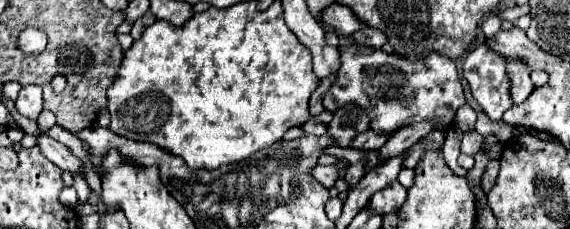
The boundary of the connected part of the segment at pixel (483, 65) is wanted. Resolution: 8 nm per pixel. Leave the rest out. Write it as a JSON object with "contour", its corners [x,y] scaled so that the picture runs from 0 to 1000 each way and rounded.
{"contour":[[[839,197],[832,223],[818,240],[811,310],[846,485],[863,528],[881,520],[884,485],[898,467],[888,258],[856,214],[853,197]]]}

